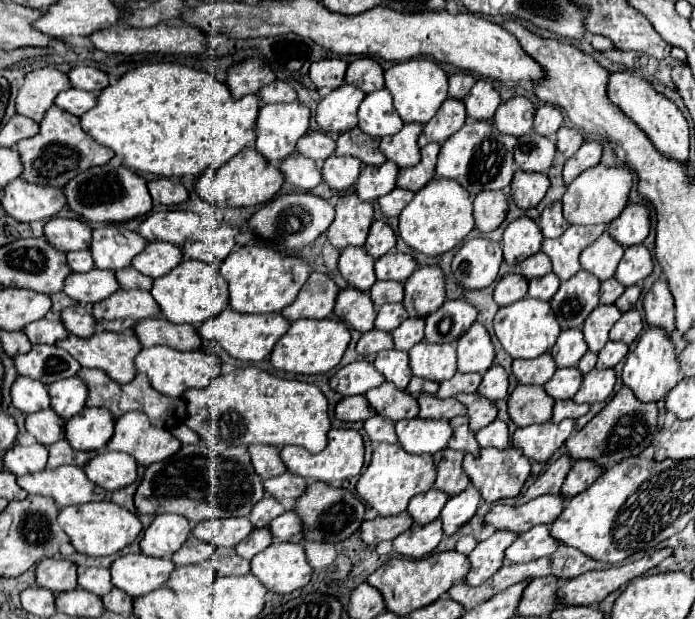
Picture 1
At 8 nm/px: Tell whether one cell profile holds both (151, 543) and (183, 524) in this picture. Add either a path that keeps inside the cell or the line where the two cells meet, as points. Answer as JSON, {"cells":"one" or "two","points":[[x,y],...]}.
{"cells":"one","points":[[162,528]]}

